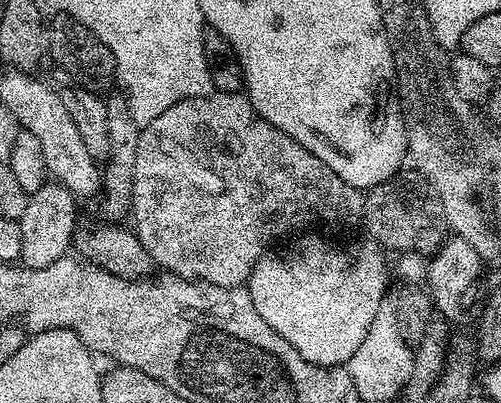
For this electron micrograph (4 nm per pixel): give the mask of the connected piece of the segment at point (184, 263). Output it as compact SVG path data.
M214 91L208 97L182 99L174 103L174 107L162 111L158 119L143 126L132 176L132 201L168 201L168 217L156 217L156 221L140 221L140 232L135 234L153 262L161 270L175 273L177 277L187 277L190 281L202 281L205 285L217 285L231 289L243 286L252 273L253 267L260 262L261 257L265 256L267 249L264 248L274 244L279 237L284 237L287 233L297 232L296 234L299 234L301 231L311 230L308 229L311 225L359 226L363 218L364 198L365 194L361 190L347 185L337 173L330 171L330 167L326 167L326 163L322 163L322 159L310 155L310 151L306 151L306 147L290 139L290 135L266 123L266 119L262 119L262 115L258 115L256 108L248 102L247 96L240 93Z

